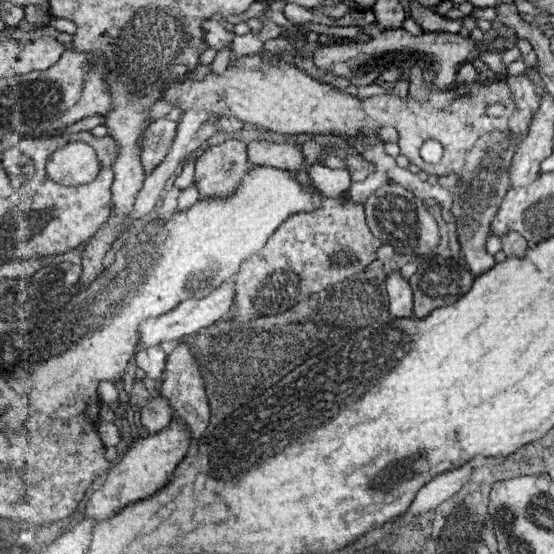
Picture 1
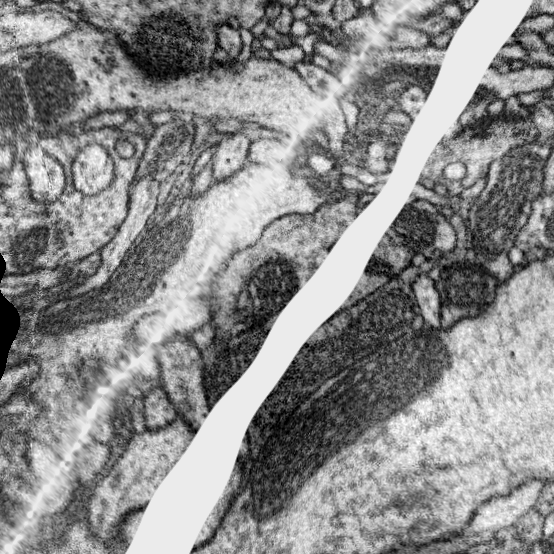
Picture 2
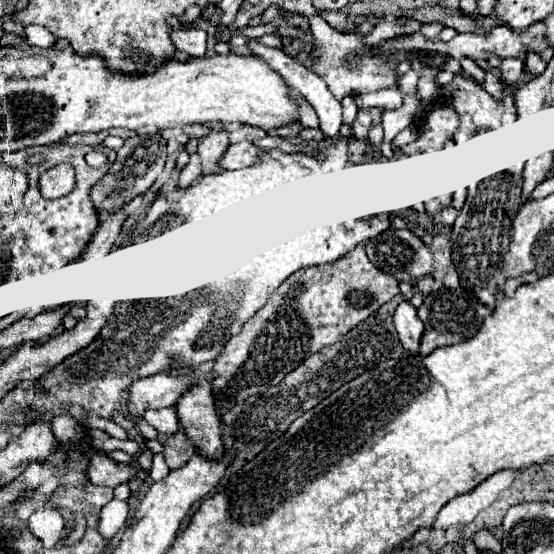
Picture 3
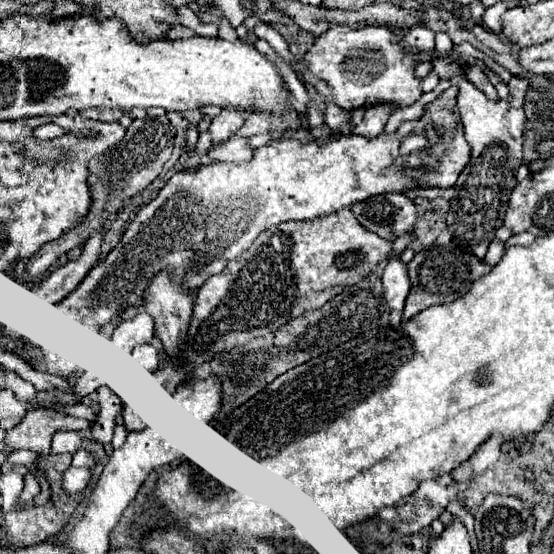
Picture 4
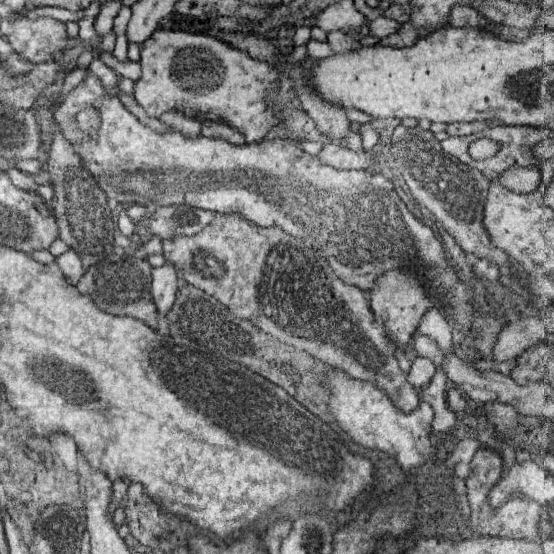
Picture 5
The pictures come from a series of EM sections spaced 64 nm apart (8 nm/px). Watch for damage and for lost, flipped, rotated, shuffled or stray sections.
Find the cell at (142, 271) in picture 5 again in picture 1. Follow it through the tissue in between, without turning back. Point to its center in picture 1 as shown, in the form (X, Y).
(438, 282)

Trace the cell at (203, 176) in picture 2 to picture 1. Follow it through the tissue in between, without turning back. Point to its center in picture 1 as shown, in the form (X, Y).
(188, 197)

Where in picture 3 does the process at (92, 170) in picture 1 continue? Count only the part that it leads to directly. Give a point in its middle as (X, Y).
(56, 183)

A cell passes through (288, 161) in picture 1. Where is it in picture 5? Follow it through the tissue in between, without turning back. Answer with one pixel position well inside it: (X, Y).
(335, 154)

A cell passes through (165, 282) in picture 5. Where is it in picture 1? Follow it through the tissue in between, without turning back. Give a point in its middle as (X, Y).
(400, 292)

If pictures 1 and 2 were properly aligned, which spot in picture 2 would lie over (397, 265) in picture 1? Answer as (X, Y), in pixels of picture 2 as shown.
(423, 275)

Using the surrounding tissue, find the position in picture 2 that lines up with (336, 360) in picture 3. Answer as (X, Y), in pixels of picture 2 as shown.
(364, 326)

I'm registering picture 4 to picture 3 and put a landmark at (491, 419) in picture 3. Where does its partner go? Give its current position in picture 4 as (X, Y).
(473, 391)

